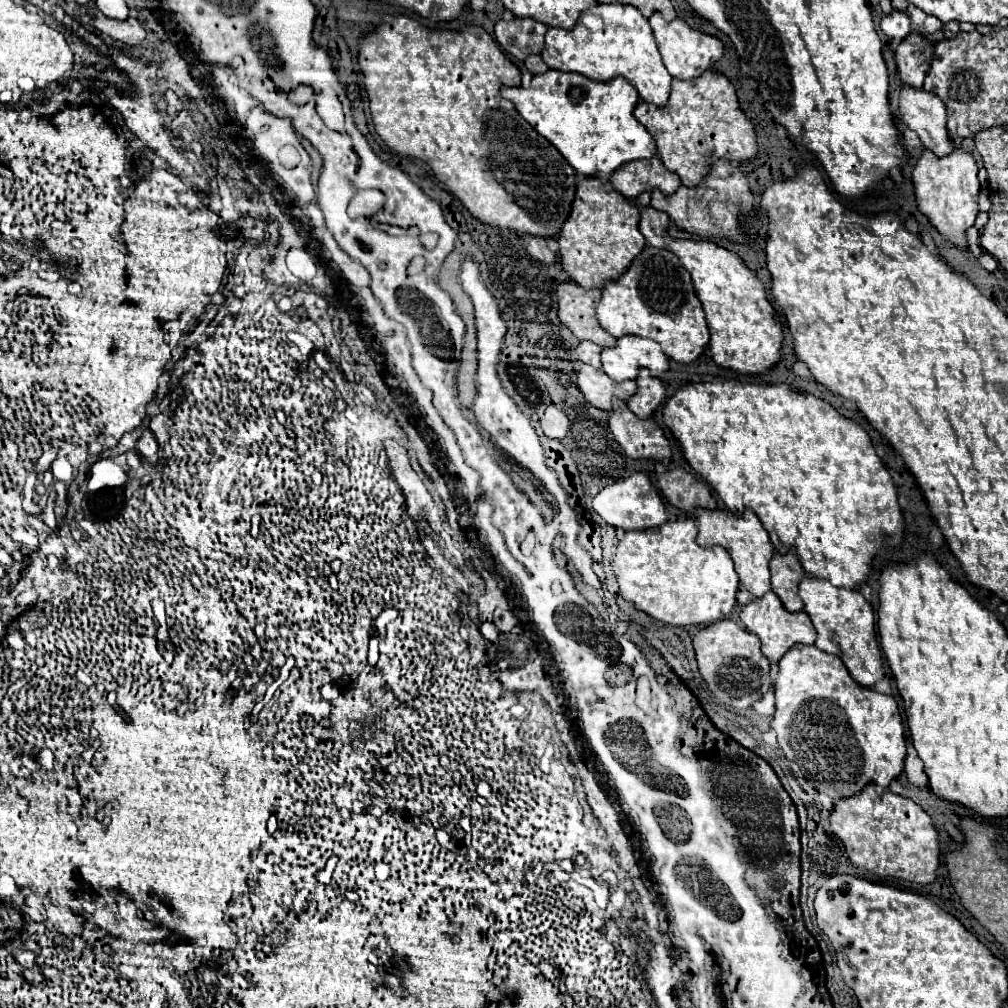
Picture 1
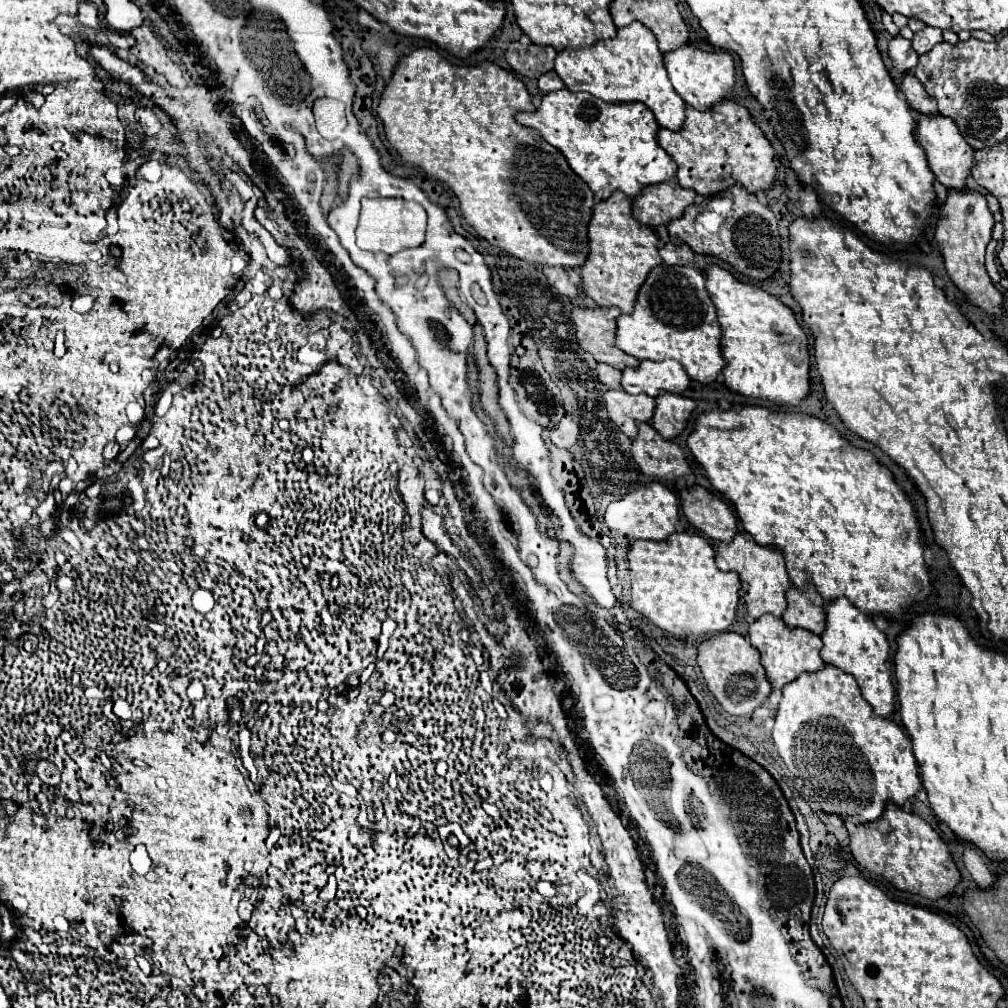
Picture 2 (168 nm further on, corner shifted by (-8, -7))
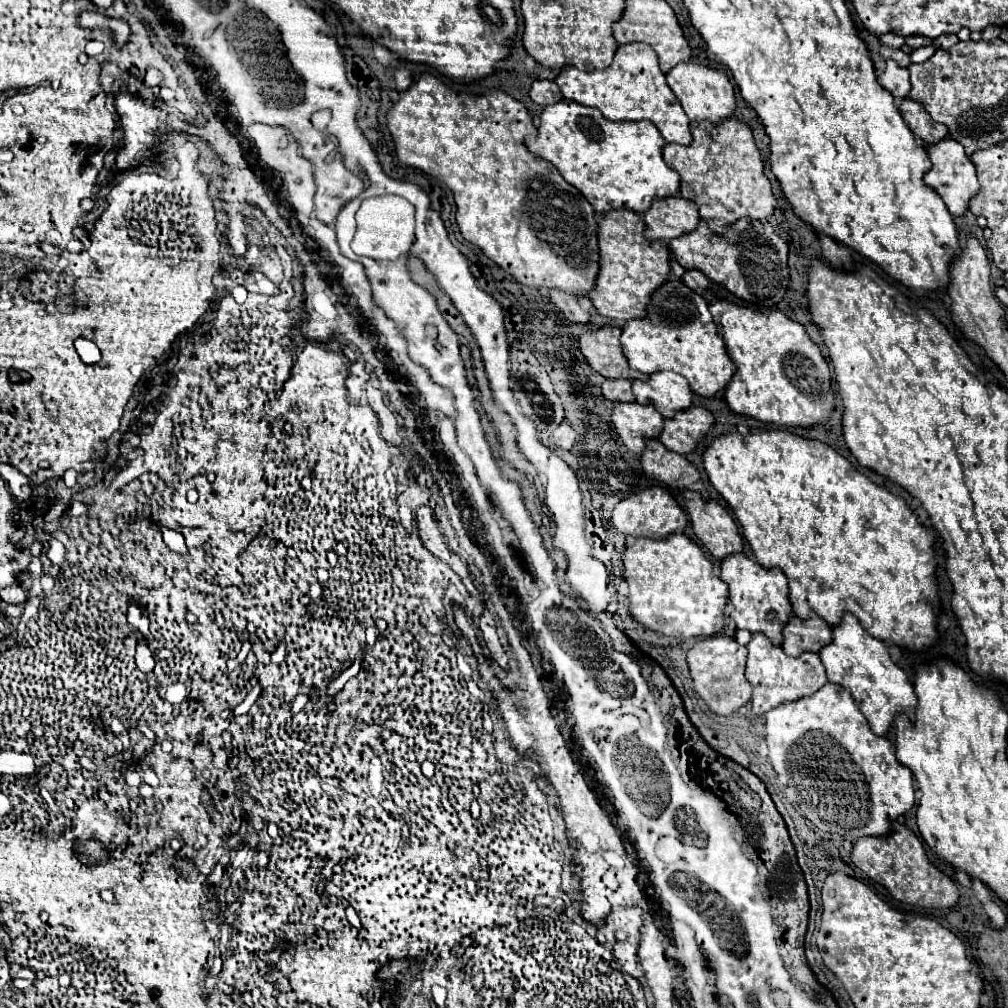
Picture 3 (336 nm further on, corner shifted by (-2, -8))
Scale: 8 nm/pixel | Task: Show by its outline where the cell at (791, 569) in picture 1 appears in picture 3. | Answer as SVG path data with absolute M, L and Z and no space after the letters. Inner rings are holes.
M812 613L808 619L792 615L784 625L782 635L782 649L796 657L802 651L820 651L824 645L828 645L832 641L832 627L816 613Z

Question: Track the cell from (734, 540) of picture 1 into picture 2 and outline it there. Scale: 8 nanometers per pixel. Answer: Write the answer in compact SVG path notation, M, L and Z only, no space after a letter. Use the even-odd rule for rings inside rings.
M736 534L730 544L716 546L716 564L724 572L736 572L740 576L740 596L744 598L746 610L754 620L758 620L762 614L774 614L776 618L782 616L786 608L786 592L790 590L792 582L788 578L784 556L780 552L768 546L760 546L744 534Z

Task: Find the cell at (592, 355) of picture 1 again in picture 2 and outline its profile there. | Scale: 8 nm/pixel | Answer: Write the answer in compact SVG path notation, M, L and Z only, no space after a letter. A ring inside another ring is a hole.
M598 364L598 380L602 384L606 384L608 388L614 388L614 390L620 390L620 380L622 380L622 372L608 366L608 364Z

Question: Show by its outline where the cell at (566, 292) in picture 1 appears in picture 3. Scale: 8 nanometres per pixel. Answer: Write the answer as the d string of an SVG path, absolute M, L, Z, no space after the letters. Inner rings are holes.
M612 325L586 329L578 337L582 355L588 359L590 367L606 379L646 379L648 375L630 369L620 349L620 333L622 331Z

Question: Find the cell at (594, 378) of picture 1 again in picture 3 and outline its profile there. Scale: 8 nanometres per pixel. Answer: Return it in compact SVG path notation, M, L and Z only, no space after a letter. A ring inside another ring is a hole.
M636 401L614 403L612 423L624 445L632 453L640 453L644 449L644 437L658 437L662 415L654 407L638 405Z

